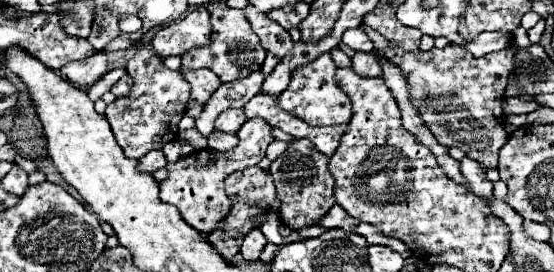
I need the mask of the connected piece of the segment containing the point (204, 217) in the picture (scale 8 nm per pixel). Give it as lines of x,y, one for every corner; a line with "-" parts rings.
248,119
238,131
238,139
240,143
228,153
214,153
212,149
194,151
186,159
180,157
178,161
168,163
166,167
168,177
160,183
162,201
176,205
182,219
200,233
208,233
210,229
216,229
218,221
232,207
232,203
224,193
224,179
238,169
256,165
264,157
266,147
274,137
270,135
270,125
264,119

